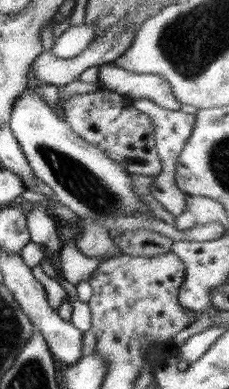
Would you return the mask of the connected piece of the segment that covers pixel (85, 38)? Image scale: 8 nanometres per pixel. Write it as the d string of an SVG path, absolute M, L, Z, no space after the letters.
M84 23L80 25L70 25L59 37L55 37L55 42L49 54L60 59L70 59L79 56L90 42L94 41L94 23Z

